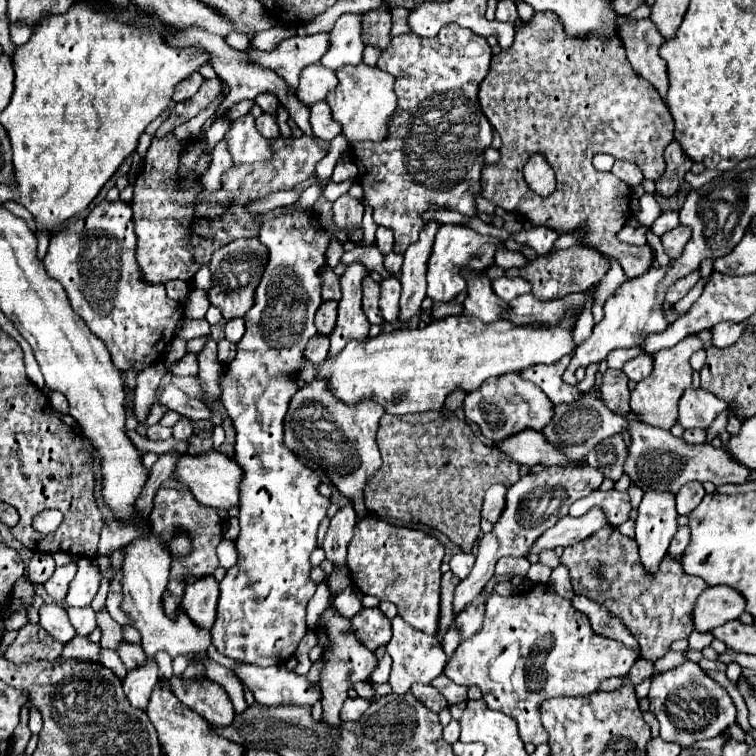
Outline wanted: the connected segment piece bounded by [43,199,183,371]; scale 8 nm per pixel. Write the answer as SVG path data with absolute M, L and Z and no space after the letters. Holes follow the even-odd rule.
M103 199L89 213L87 231L109 233L109 237L71 239L63 233L53 233L43 265L47 273L65 287L73 311L105 341L113 363L119 369L129 369L125 367L125 363L129 363L137 371L143 371L165 355L175 327L183 317L183 309L167 297L165 285L143 285L143 281L139 281L139 265L135 265L135 221L131 221L129 203ZM85 243L91 243L93 255L83 255Z

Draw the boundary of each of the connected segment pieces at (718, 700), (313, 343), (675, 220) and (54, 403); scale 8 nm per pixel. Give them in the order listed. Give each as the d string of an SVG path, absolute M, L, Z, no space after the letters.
M685 661L683 665L653 675L649 689L651 713L661 723L661 737L665 741L679 743L681 747L689 747L701 739L711 739L721 735L729 725L737 721L737 709L729 693L713 681L697 663Z
M315 335L311 337L311 341L305 347L305 357L313 363L321 363L323 359L327 359L329 353L329 337L327 335Z
M665 211L665 213L661 213L661 215L653 221L651 231L661 237L663 233L675 229L677 225L679 225L679 213L677 213L677 211Z
M51 391L49 393L49 403L51 408L60 414L68 414L69 413L69 404L66 397L59 392Z

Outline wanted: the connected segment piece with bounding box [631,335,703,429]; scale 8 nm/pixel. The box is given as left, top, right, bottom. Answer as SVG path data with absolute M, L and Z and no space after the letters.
M691 335L671 349L653 353L653 373L647 379L639 381L637 387L631 391L631 411L635 411L643 423L655 425L659 429L671 429L675 425L679 397L687 387L691 387L693 369L689 365L689 359L701 347L703 347L701 339L697 339L697 335Z

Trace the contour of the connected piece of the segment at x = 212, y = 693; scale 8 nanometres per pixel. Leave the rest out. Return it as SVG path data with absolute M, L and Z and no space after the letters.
M173 677L171 685L173 685L177 699L185 703L189 709L193 709L195 713L199 713L201 717L205 717L211 725L215 727L231 725L235 713L233 713L231 699L221 685L209 679L193 681L185 685L181 677Z

